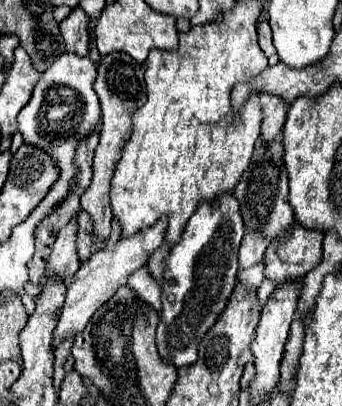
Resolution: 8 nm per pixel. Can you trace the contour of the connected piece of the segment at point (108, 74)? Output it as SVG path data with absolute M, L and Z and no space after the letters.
M110 54L104 56L98 66L98 78L94 82L94 90L102 104L102 134L100 144L96 148L94 156L94 176L86 192L82 194L82 210L86 210L94 220L94 236L108 238L110 236L110 204L108 204L108 190L110 190L110 178L114 176L114 166L118 158L122 156L122 146L126 138L130 138L130 126L132 126L132 114L136 108L146 102L146 88L144 88L144 66L134 62L128 54Z

